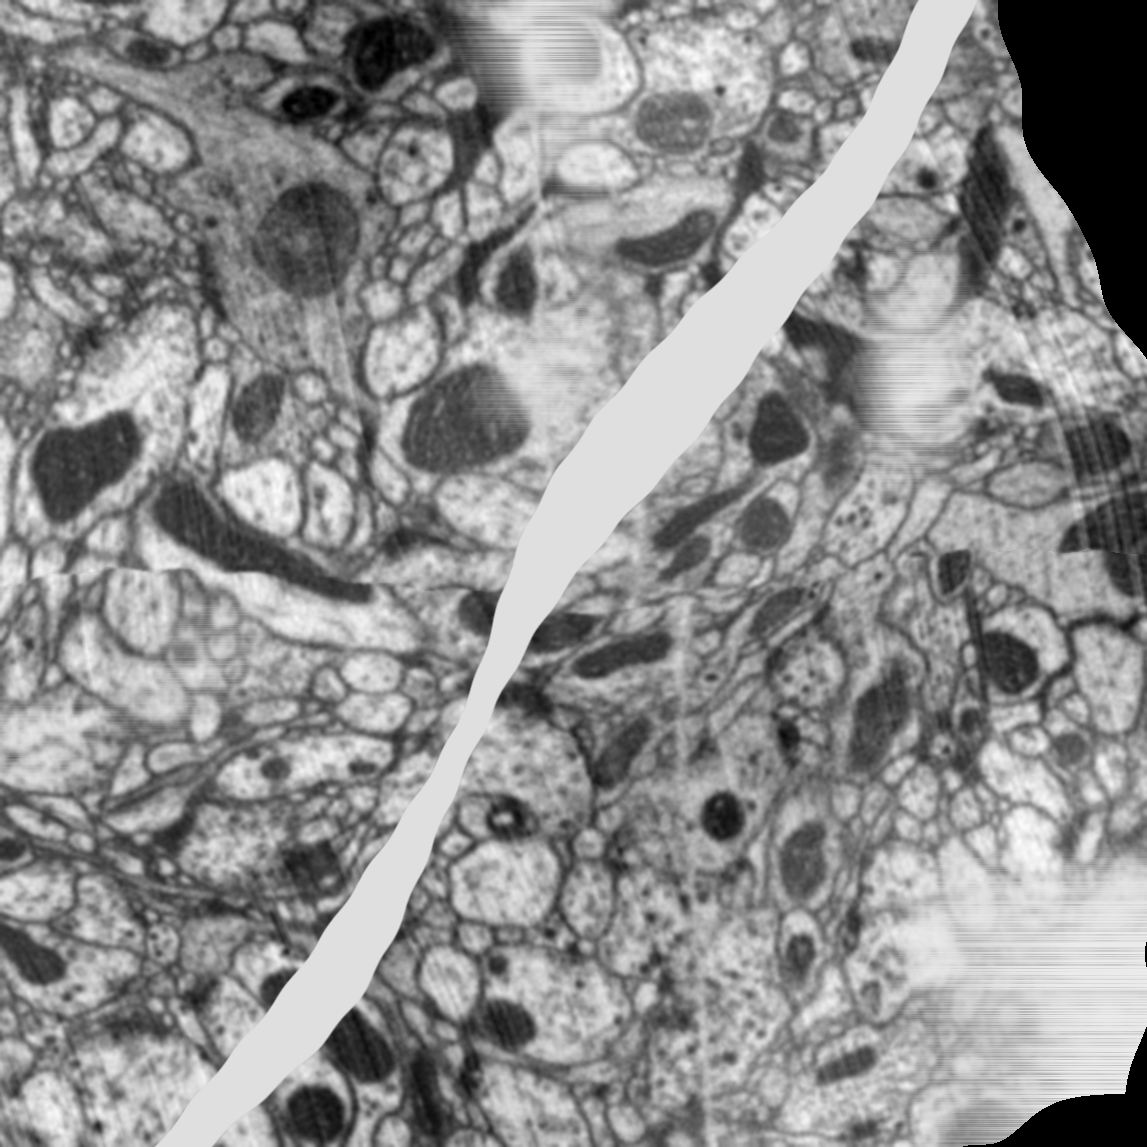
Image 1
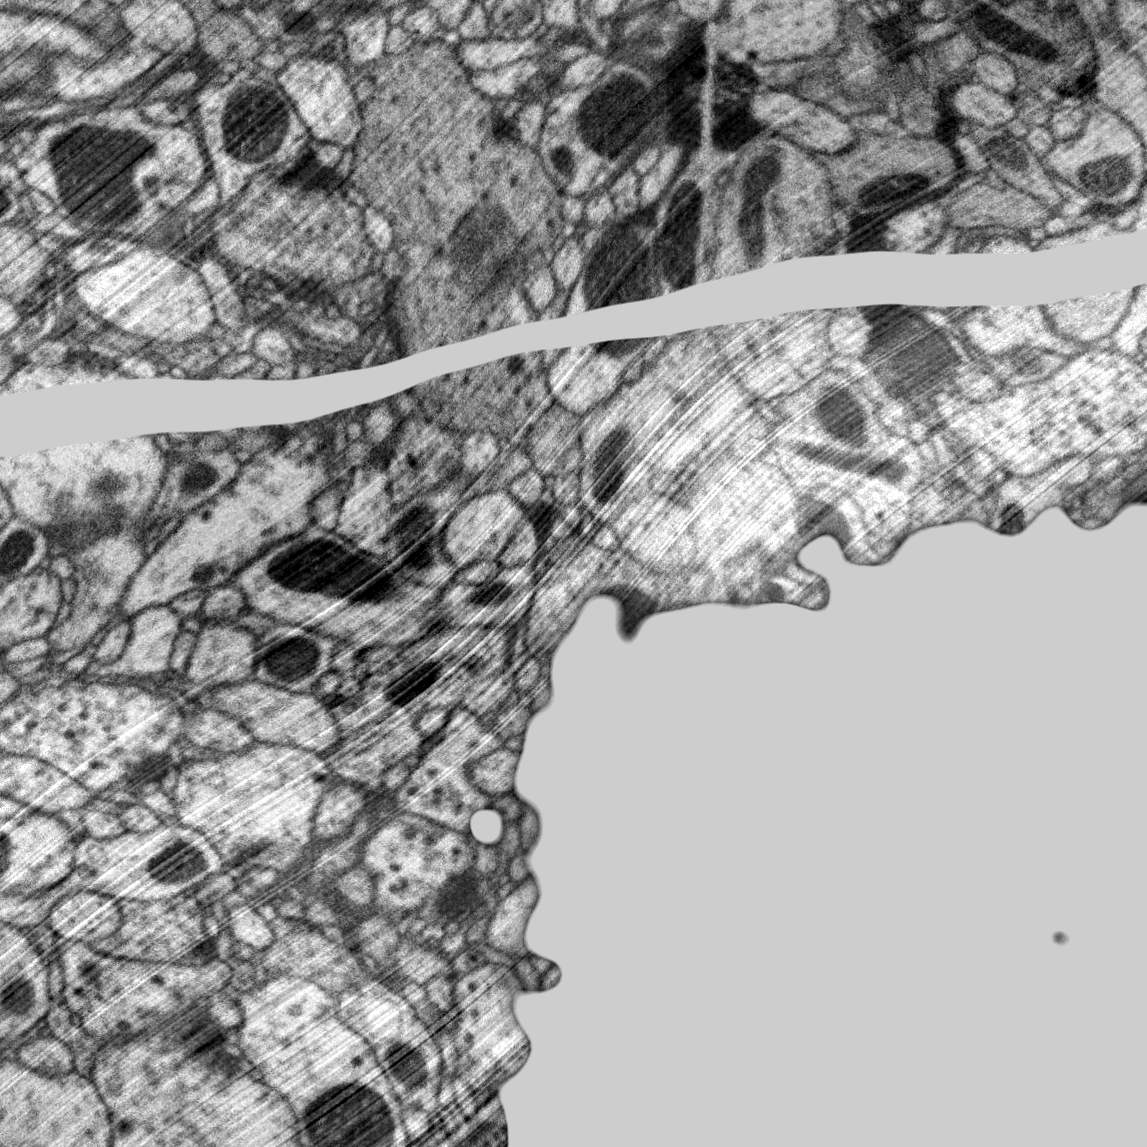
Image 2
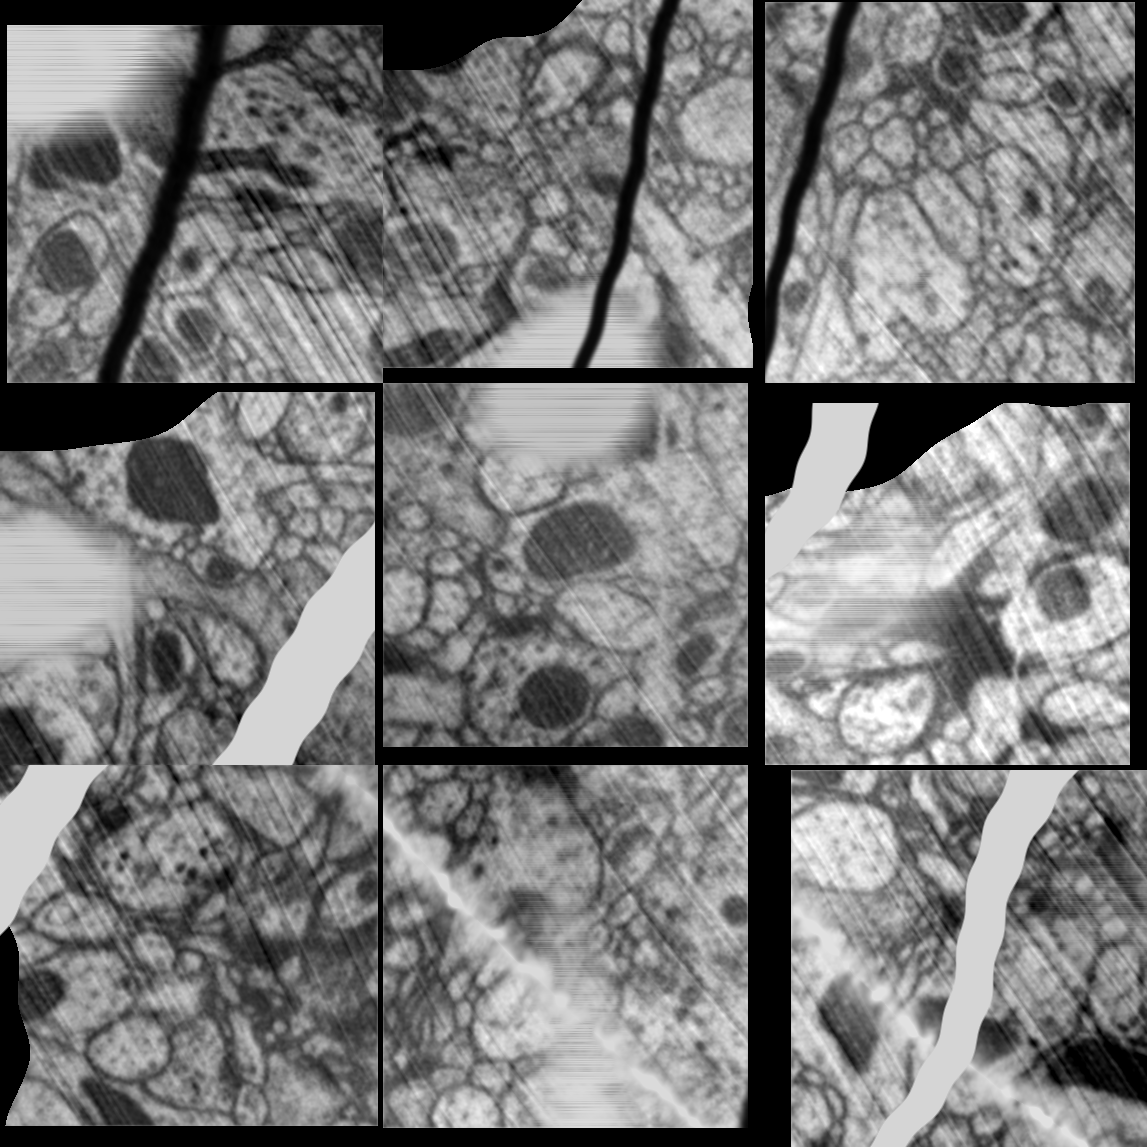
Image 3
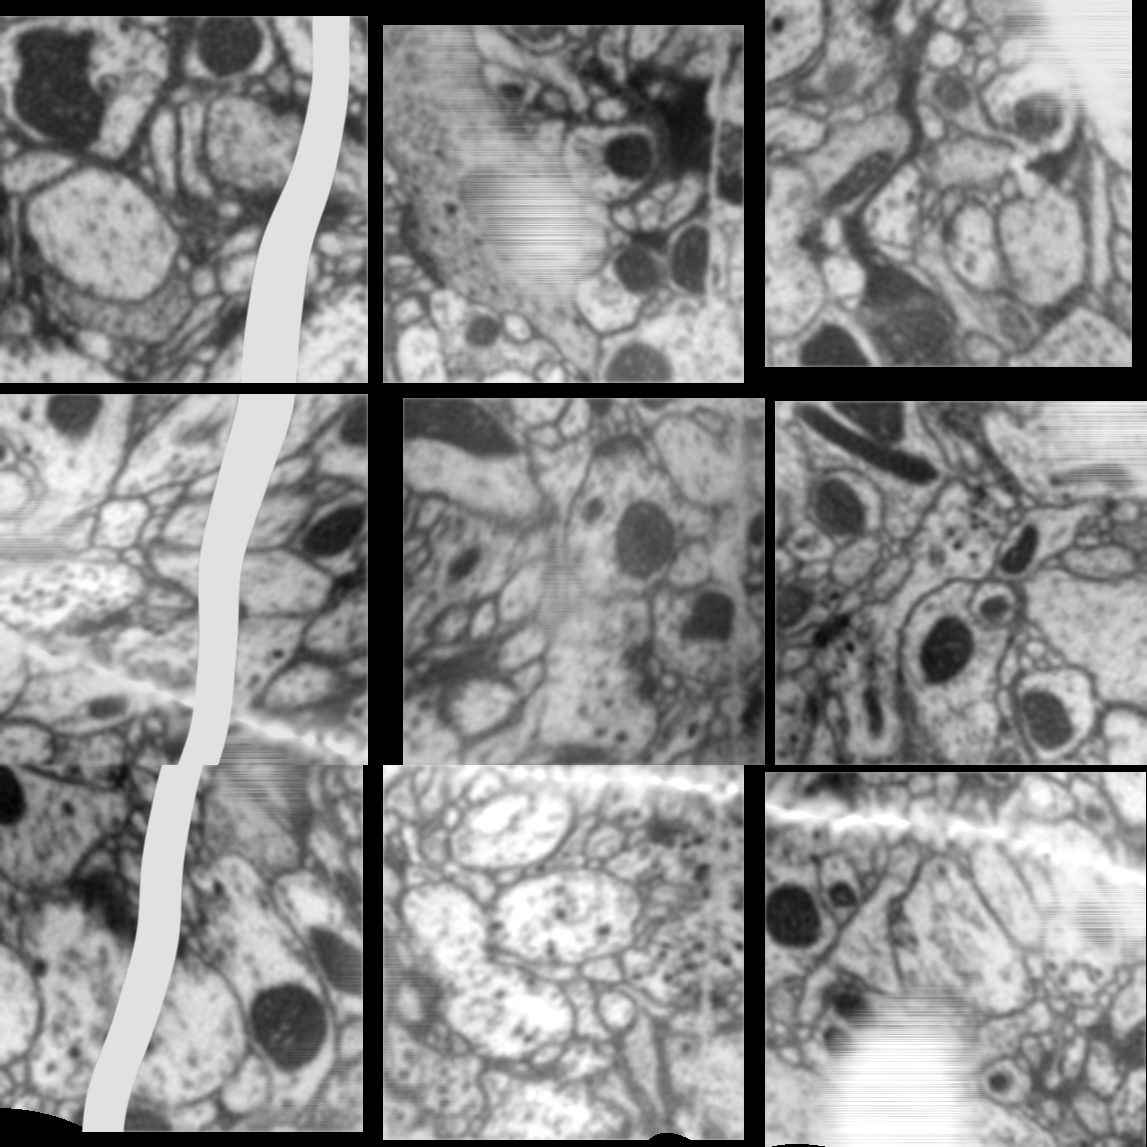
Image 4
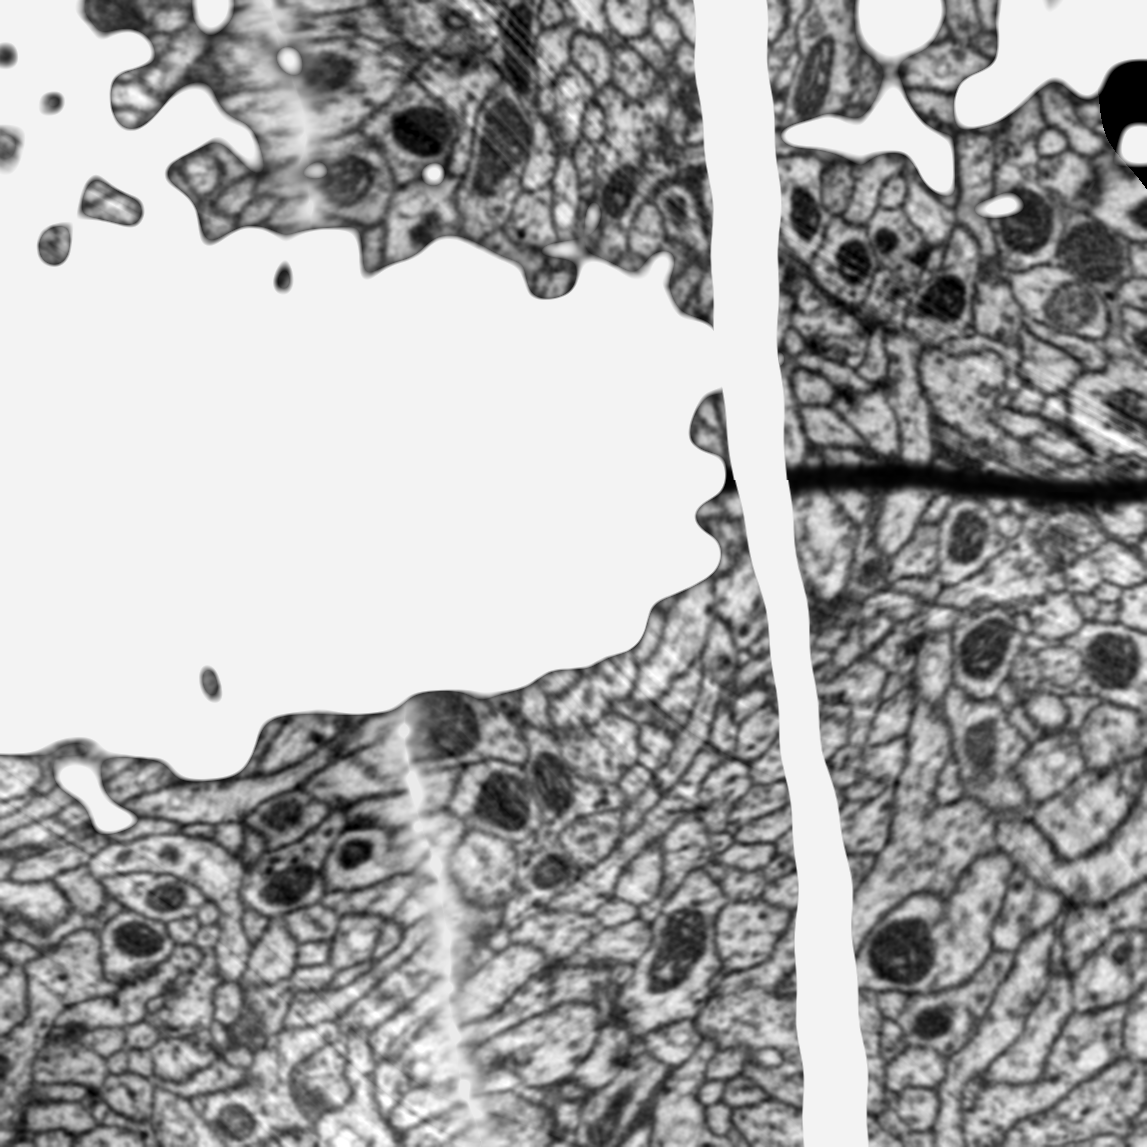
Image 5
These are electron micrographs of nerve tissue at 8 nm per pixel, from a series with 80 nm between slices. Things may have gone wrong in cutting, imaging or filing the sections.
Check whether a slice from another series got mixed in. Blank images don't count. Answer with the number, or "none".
5

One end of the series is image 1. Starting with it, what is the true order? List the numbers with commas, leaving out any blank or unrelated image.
1, 3, 4, 2

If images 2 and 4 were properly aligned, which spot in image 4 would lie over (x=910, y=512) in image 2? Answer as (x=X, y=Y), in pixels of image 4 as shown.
(x=930, y=516)

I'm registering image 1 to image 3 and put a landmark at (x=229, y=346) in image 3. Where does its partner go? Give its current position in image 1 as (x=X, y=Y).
(x=978, y=570)

